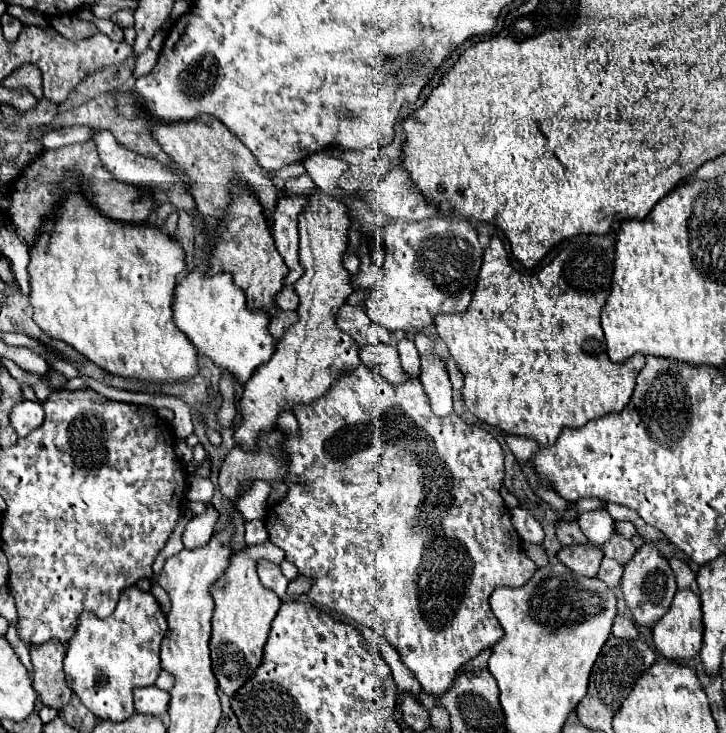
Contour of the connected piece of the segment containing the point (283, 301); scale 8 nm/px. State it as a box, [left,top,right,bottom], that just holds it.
[275,286,297,310]

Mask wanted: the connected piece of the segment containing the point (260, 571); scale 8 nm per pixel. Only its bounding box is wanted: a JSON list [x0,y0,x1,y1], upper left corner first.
[257,560,289,600]

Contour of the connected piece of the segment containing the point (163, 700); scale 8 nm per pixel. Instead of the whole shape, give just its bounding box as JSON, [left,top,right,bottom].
[133,686,171,716]

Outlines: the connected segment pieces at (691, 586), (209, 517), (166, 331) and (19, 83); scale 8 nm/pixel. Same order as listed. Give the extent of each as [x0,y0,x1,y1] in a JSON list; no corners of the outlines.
[[673,560,697,594],[181,504,217,550],[31,180,199,384],[5,64,43,100]]

